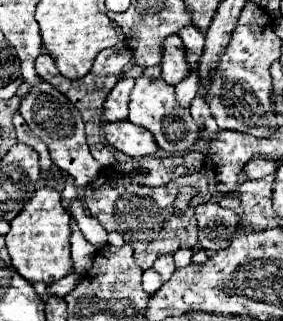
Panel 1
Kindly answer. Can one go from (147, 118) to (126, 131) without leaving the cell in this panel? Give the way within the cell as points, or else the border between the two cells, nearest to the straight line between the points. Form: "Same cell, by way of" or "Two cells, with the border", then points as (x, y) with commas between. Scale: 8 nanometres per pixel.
Two cells, with the border (128, 119), (132, 124), (137, 124), (139, 127), (146, 128), (146, 130), (152, 132), (153, 139), (158, 144), (159, 149)

